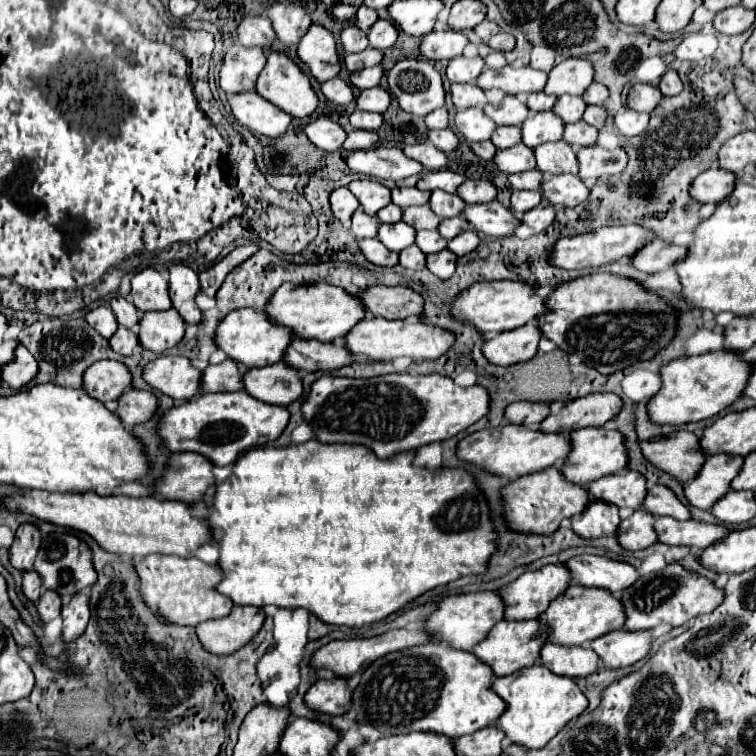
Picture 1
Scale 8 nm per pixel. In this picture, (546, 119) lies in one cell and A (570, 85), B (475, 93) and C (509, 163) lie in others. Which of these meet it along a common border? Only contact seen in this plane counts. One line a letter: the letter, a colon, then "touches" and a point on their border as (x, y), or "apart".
A: apart
B: apart
C: touches (526, 146)

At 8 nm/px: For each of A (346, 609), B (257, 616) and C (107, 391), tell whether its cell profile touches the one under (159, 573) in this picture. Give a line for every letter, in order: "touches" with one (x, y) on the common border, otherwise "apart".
A: touches (218, 583)
B: touches (215, 618)
C: apart

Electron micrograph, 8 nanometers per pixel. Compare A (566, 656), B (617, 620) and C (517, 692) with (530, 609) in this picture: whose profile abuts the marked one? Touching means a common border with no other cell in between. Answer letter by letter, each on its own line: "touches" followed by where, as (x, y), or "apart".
A: apart
B: touches (553, 599)
C: apart

